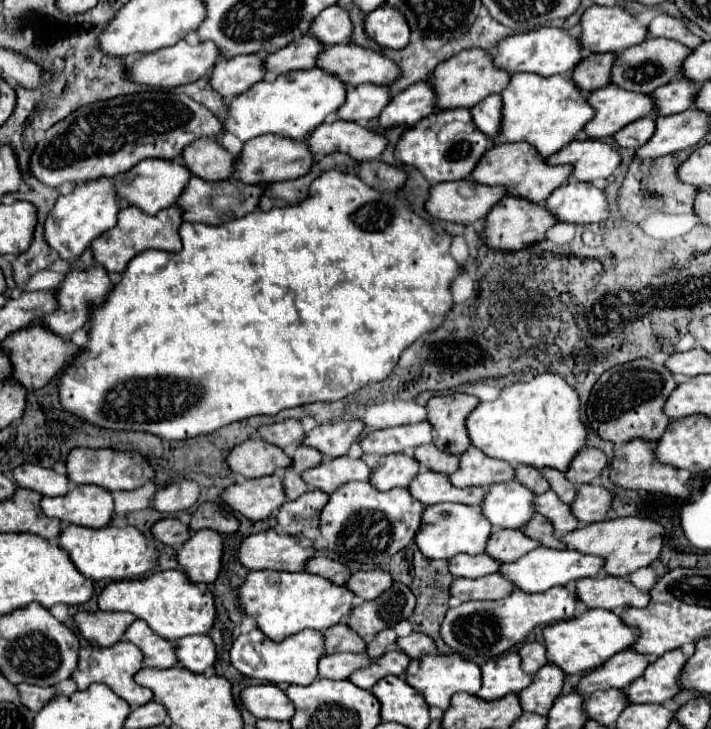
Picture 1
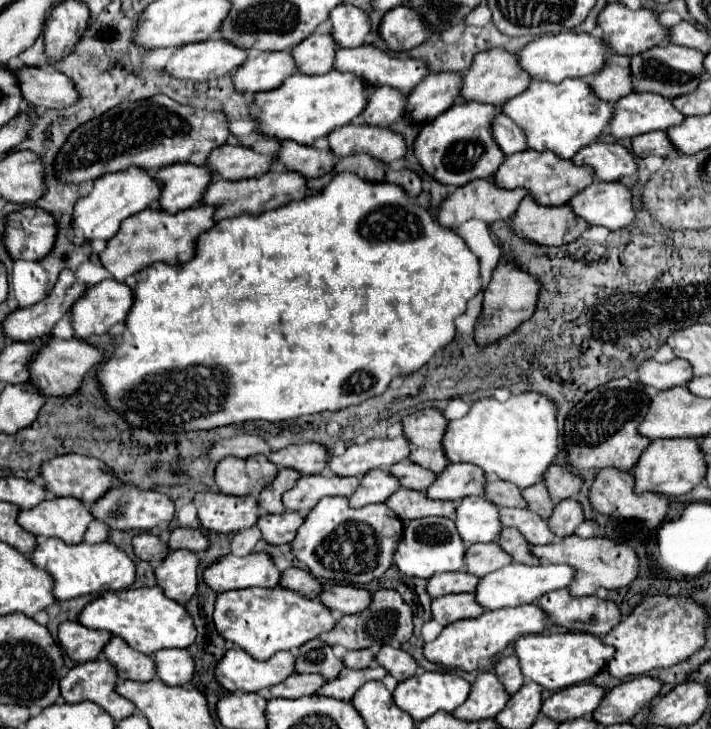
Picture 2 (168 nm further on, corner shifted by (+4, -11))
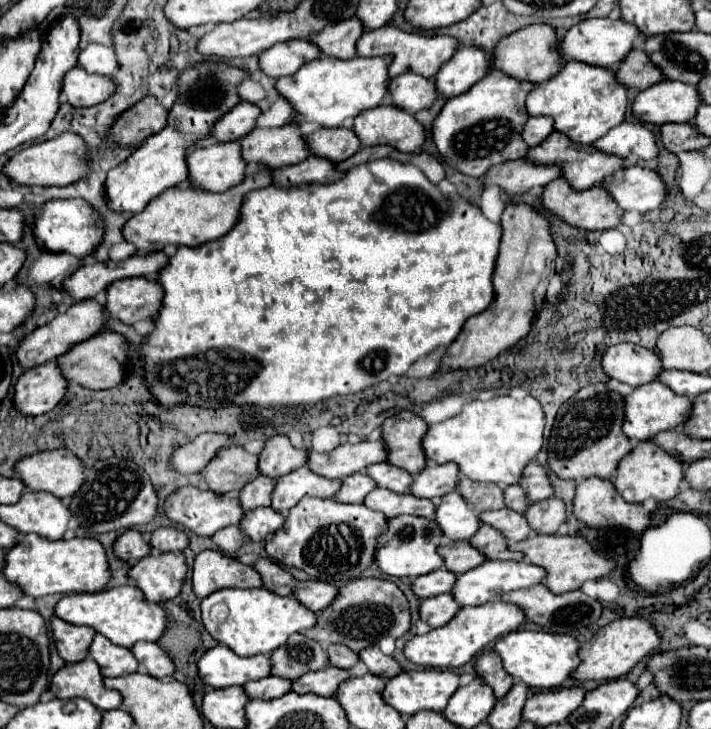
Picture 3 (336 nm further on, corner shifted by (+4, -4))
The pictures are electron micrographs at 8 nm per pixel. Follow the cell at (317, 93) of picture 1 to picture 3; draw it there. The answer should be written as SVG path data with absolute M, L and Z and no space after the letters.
M320 57L298 69L294 75L280 77L276 81L276 91L290 103L296 123L314 121L320 127L332 129L384 101L388 93L388 63L390 59L382 57L352 57L350 61Z

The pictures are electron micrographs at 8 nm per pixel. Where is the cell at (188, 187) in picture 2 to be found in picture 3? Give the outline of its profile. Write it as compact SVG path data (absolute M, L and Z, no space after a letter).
M240 143L196 147L186 155L188 179L202 191L226 191L244 179L246 163L240 157Z

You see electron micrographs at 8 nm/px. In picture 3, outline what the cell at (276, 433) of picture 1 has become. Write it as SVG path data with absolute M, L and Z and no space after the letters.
M202 433L188 445L174 451L172 467L184 475L198 473L230 439L232 437L224 433Z

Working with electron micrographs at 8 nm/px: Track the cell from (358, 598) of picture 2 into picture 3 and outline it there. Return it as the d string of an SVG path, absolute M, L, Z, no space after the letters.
M298 581L294 597L308 609L314 609L314 613L322 613L338 597L338 587L326 581Z

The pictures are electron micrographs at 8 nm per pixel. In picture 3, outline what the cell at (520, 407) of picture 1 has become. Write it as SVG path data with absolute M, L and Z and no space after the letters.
M510 395L494 397L488 401L474 399L464 405L462 413L458 413L452 419L446 419L442 423L434 423L428 427L428 433L424 437L424 453L434 463L458 463L460 471L470 477L472 481L486 481L486 483L502 483L502 485L514 485L522 479L524 467L538 455L544 443L544 411L538 399L532 395L526 395L522 399L514 399Z

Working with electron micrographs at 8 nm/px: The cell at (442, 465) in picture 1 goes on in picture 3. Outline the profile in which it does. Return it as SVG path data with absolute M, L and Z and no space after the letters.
M388 461L370 465L368 473L370 473L370 477L374 477L374 481L378 481L378 487L386 487L396 493L406 493L410 489L410 485L414 483L414 475L406 473L404 469L400 469L396 465L390 465Z

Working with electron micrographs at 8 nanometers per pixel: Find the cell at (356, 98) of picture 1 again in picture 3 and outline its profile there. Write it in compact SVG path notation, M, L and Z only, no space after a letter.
M402 73L390 79L388 97L394 107L404 109L406 113L416 113L428 109L436 101L438 93L434 93L432 79L418 77L416 73Z

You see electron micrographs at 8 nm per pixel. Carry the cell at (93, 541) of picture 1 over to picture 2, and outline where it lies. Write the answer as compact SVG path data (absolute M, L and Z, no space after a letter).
M48 538L44 542L38 540L34 552L28 556L28 560L36 566L46 570L54 580L54 598L56 600L72 600L84 594L98 594L108 590L124 590L130 588L136 576L132 560L112 542L100 542L100 544L64 544L58 538Z

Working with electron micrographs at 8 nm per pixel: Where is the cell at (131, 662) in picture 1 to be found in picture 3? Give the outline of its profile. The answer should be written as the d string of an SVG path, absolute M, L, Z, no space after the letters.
M90 657L78 663L66 663L50 681L50 689L58 699L86 697L100 711L112 711L122 705L122 695L104 685L100 667Z

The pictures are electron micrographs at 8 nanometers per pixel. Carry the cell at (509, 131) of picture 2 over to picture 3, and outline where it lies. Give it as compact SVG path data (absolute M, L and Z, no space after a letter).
M530 117L526 123L524 123L524 129L522 129L522 139L528 147L534 147L534 145L540 145L550 133L552 133L552 121L550 117Z

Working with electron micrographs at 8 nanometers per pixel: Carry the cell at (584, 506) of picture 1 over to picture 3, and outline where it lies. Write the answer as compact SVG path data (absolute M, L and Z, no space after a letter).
M550 497L532 503L524 515L536 533L556 533L558 527L566 521L566 505L558 497Z

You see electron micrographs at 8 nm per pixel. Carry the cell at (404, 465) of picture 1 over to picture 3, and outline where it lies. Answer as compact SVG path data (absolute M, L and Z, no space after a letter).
M354 473L342 481L342 489L334 495L334 499L346 503L364 503L372 489L376 489L376 481L372 477L366 473Z

